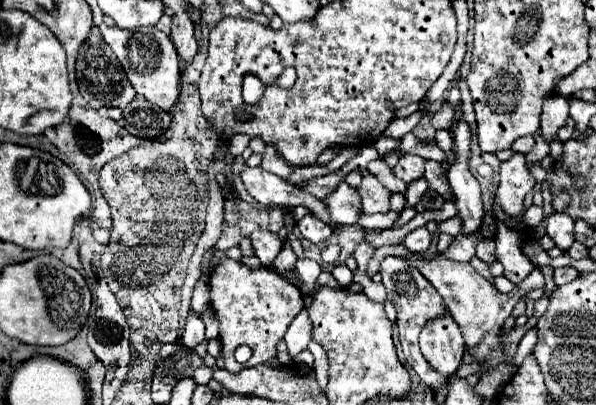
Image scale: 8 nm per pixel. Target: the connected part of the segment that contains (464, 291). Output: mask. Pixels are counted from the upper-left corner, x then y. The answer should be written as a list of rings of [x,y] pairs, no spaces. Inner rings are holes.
[[[437,254],[431,260],[417,260],[417,258],[409,258],[409,262],[419,268],[423,272],[423,276],[433,284],[433,288],[441,294],[441,298],[445,300],[447,310],[451,312],[451,316],[455,318],[455,322],[459,324],[463,338],[465,338],[465,354],[473,364],[481,366],[481,372],[491,372],[495,370],[499,364],[503,364],[505,360],[505,346],[501,342],[501,328],[505,324],[505,320],[511,316],[515,304],[531,290],[535,288],[543,288],[543,274],[539,268],[535,268],[519,286],[513,288],[513,292],[503,294],[499,292],[485,276],[477,274],[473,270],[473,266],[461,264],[461,262],[451,262],[445,260],[441,254]]]

